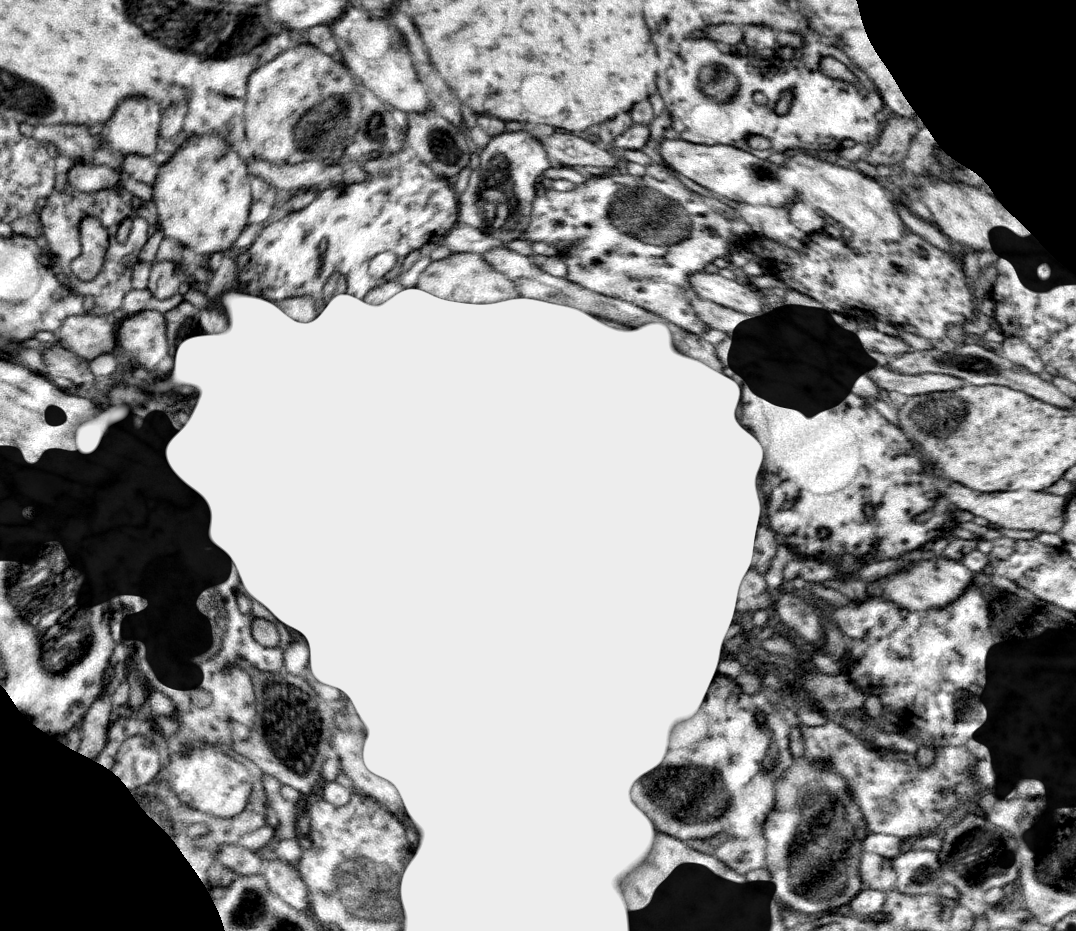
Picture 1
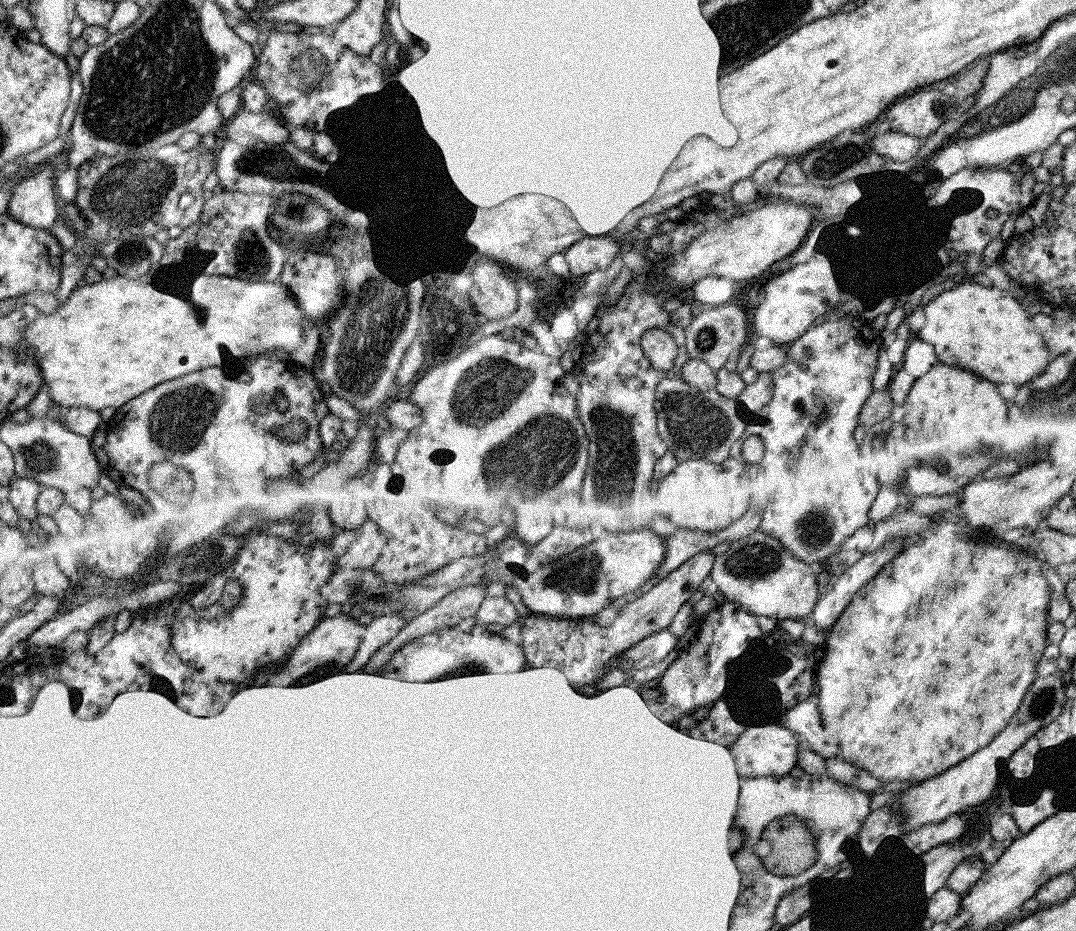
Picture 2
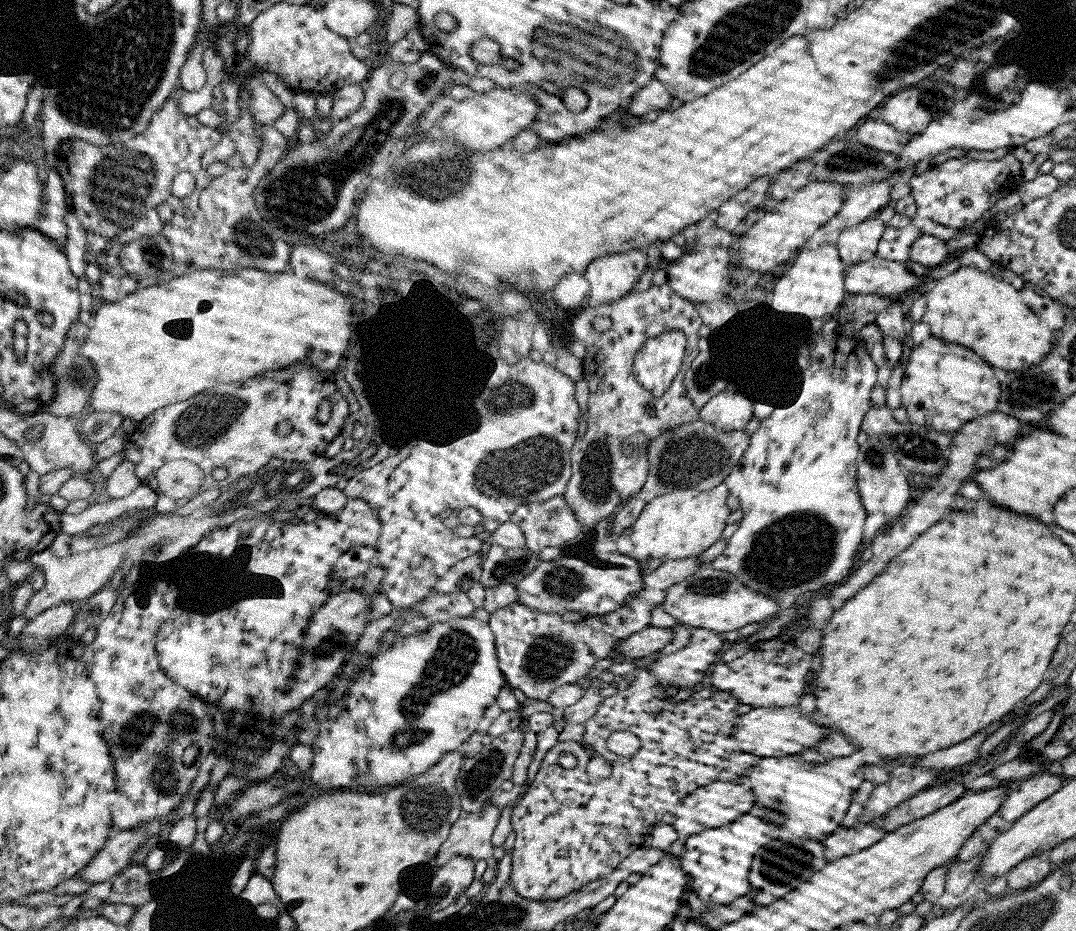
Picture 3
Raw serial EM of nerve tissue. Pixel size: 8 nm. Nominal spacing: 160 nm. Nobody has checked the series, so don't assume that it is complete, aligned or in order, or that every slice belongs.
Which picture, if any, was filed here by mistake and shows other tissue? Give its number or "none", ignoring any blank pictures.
none

